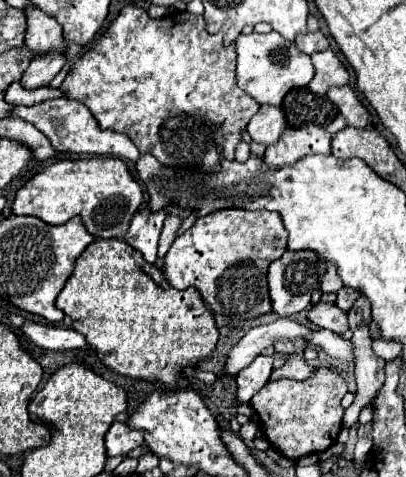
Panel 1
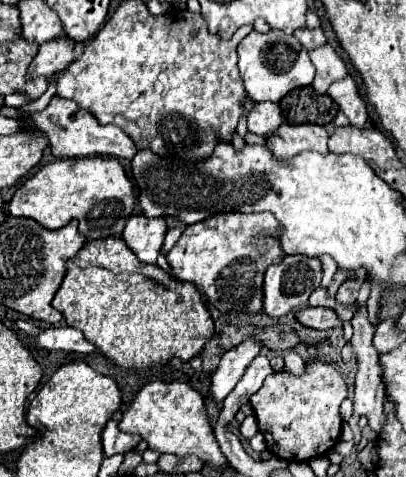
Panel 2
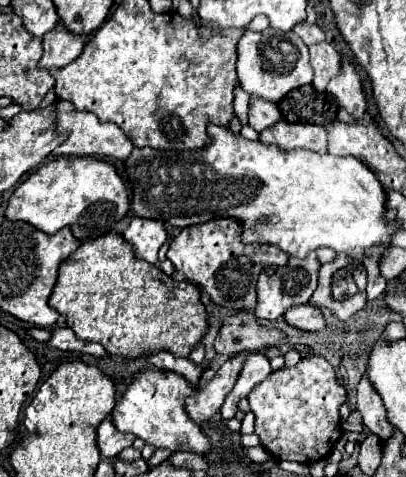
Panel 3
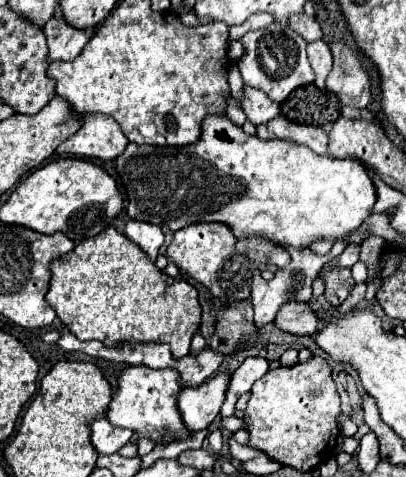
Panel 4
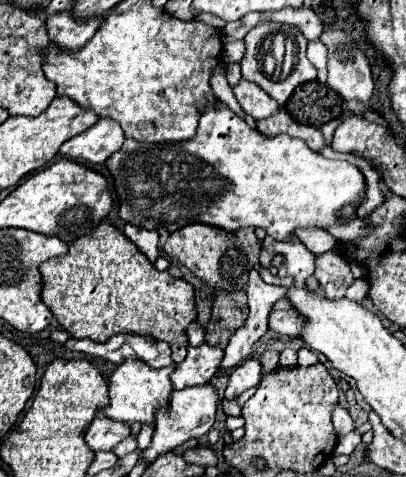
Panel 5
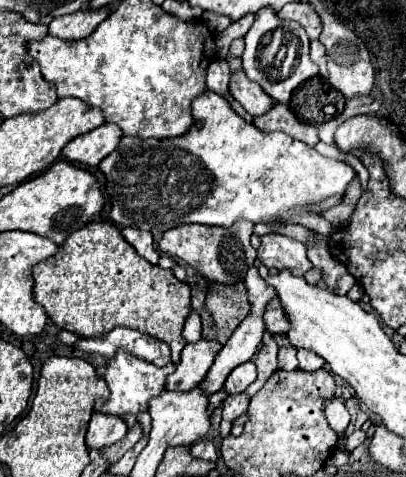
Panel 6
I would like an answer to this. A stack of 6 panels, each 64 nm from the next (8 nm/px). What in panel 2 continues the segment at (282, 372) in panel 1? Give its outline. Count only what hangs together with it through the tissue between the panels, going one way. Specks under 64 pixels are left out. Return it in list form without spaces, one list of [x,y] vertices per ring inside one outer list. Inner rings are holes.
[[[288,352],[286,356],[284,356],[284,372],[288,372],[288,374],[292,374],[292,376],[302,376],[304,372],[306,372],[306,362],[304,362],[304,358],[300,356],[300,354],[296,354],[296,352]]]

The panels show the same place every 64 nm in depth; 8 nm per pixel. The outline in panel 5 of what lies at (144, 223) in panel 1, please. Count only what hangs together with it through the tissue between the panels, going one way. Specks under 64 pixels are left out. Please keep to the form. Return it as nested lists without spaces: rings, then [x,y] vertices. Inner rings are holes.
[[[126,224],[124,226],[124,234],[126,238],[130,238],[138,250],[150,260],[150,262],[156,262],[156,258],[160,256],[160,250],[158,250],[158,230],[146,230],[146,228],[140,228],[140,226],[134,226],[134,224]]]

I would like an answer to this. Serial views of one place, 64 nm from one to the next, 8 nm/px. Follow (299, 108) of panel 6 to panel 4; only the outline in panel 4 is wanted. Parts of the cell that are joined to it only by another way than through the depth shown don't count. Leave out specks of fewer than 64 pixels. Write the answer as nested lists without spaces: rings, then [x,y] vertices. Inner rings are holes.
[[[314,84],[294,90],[282,104],[282,114],[298,124],[326,126],[340,116],[340,102],[328,90],[316,90]]]

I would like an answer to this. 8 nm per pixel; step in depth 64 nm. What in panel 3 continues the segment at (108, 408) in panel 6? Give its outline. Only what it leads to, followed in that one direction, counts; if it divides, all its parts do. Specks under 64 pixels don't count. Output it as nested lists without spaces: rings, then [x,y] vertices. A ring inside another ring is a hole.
[[[144,370],[138,374],[122,400],[118,400],[112,420],[120,432],[130,432],[142,438],[146,444],[154,448],[166,448],[170,452],[192,450],[200,456],[206,456],[212,448],[210,438],[202,432],[202,428],[190,420],[186,412],[186,398],[194,396],[196,388],[192,388],[180,374],[160,372],[160,370]]]

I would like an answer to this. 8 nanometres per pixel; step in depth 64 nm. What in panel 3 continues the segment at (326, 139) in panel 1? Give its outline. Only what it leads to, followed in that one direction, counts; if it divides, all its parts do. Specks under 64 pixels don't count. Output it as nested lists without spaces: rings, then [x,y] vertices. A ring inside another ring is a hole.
[[[286,120],[276,122],[272,128],[260,132],[260,142],[274,144],[282,152],[290,152],[296,148],[314,150],[318,154],[326,154],[326,130],[318,124],[290,124]]]

